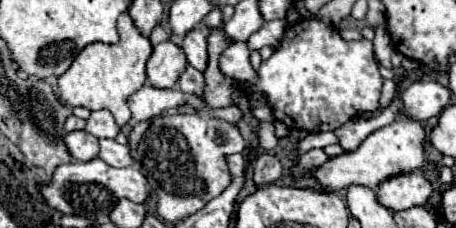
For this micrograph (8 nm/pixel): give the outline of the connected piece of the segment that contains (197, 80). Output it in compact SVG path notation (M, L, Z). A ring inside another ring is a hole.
M192 65L186 67L186 71L180 75L178 79L178 85L184 93L198 93L202 95L202 87L204 87L204 77L198 69L194 69Z

